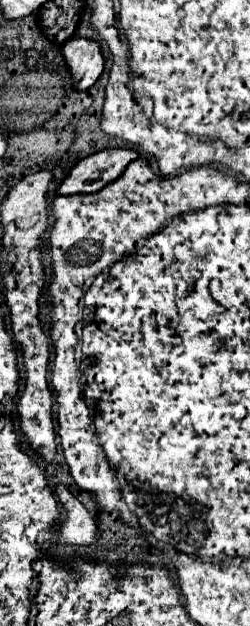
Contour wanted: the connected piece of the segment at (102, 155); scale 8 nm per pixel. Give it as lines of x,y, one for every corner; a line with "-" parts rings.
105,148
97,154
83,158
71,174
61,182
59,194
89,194
105,188
117,180
129,162
139,158
139,152
133,148

